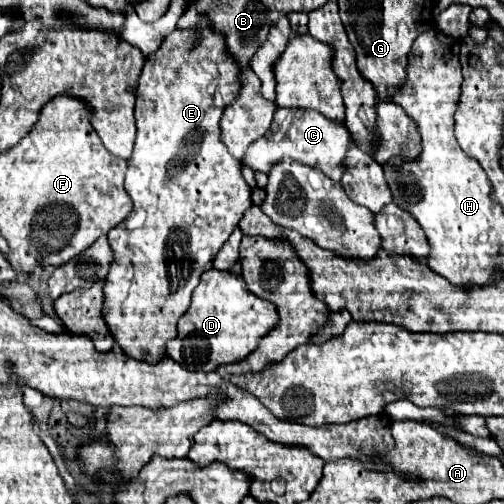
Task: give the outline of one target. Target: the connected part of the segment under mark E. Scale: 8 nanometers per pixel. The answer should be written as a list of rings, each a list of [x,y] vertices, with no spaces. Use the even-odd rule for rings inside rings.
[[[207,13],[199,15],[199,23],[193,29],[175,29],[173,33],[169,33],[165,37],[165,41],[161,43],[161,47],[145,57],[145,65],[143,71],[139,75],[139,89],[137,89],[137,103],[135,103],[135,119],[137,119],[137,139],[135,139],[135,147],[133,147],[133,155],[129,159],[129,171],[125,177],[125,191],[129,193],[129,197],[133,199],[133,211],[129,213],[129,217],[119,223],[119,227],[115,227],[109,233],[109,245],[113,249],[113,263],[107,275],[107,285],[105,285],[105,319],[107,325],[111,329],[111,335],[115,337],[115,341],[129,353],[133,355],[133,359],[139,361],[147,361],[147,363],[155,363],[161,357],[165,357],[165,343],[167,339],[175,337],[177,331],[177,319],[183,315],[183,311],[187,311],[189,303],[191,303],[191,293],[199,283],[199,275],[207,269],[213,267],[213,257],[217,255],[217,251],[223,247],[223,243],[229,239],[231,231],[237,227],[237,223],[241,221],[243,213],[253,205],[251,203],[251,187],[245,183],[243,179],[243,167],[241,161],[231,157],[229,149],[225,147],[225,143],[221,141],[221,127],[219,121],[223,117],[223,111],[229,103],[235,101],[235,97],[239,95],[243,83],[241,83],[241,75],[243,75],[243,67],[241,63],[227,51],[227,43],[225,43],[225,35],[215,31],[211,25],[211,19]]]

